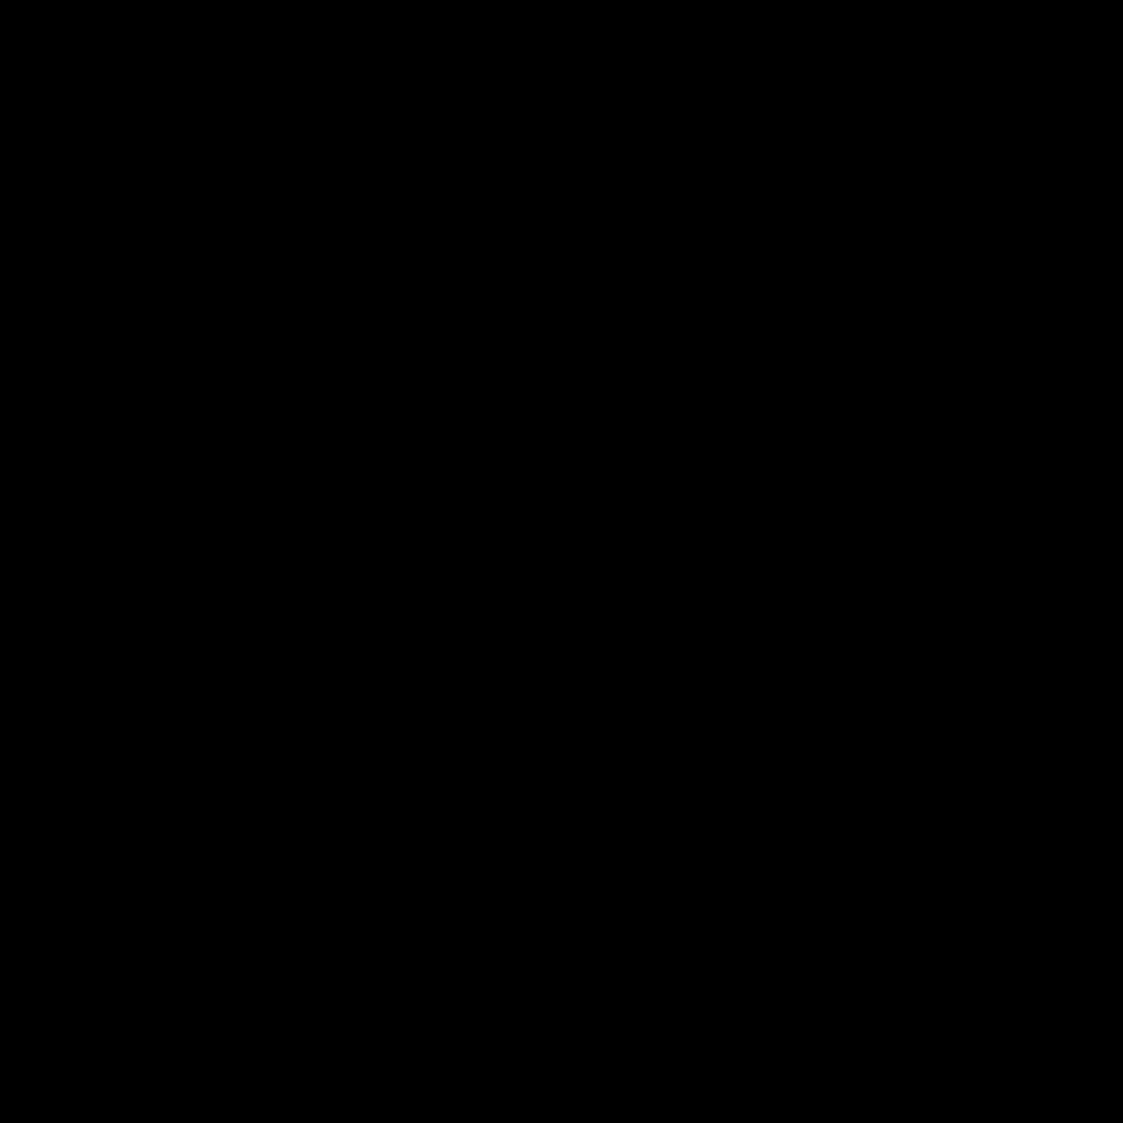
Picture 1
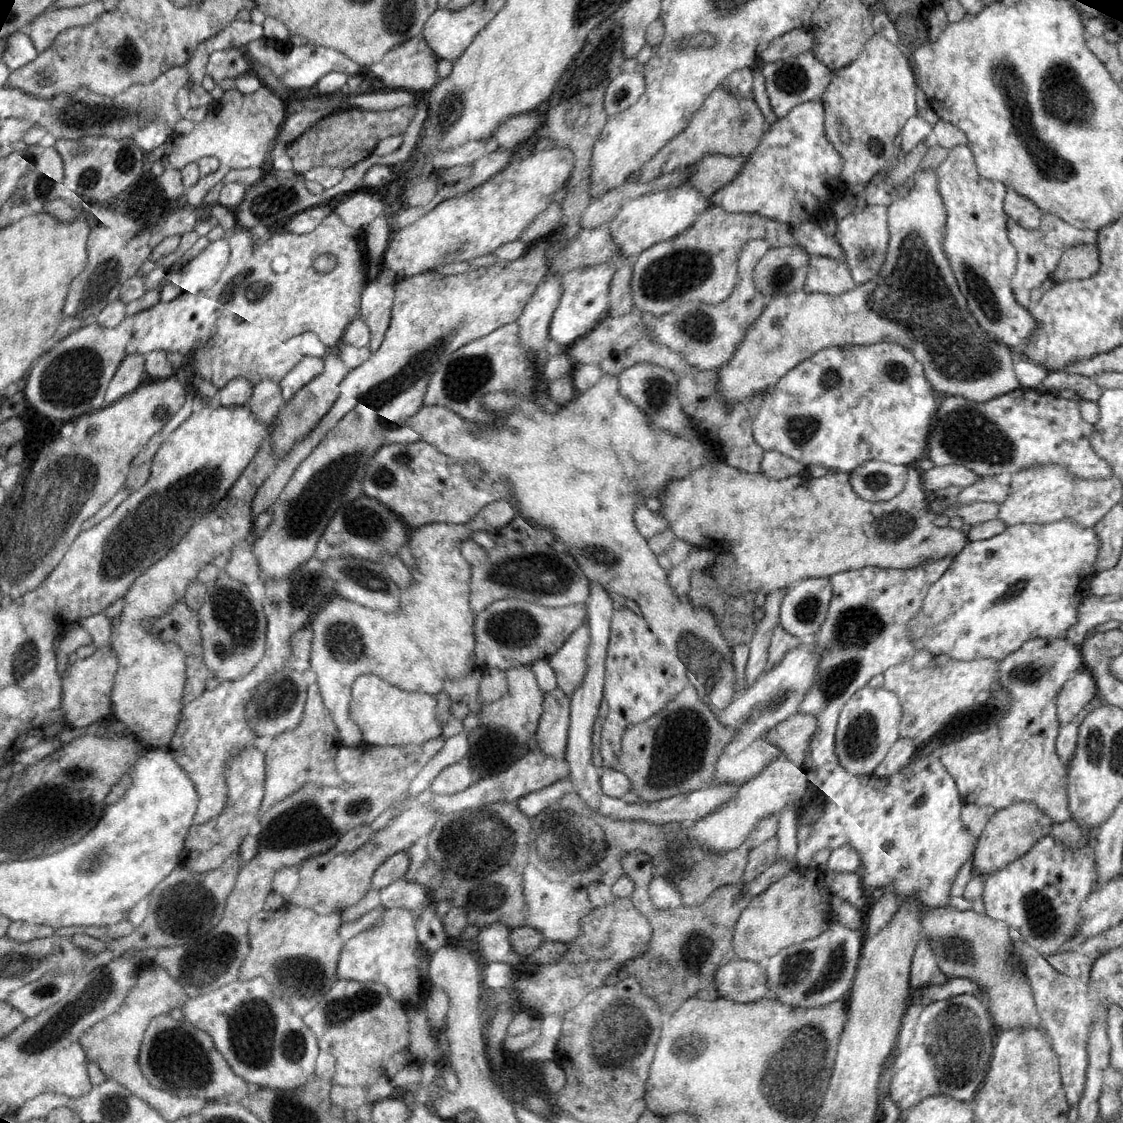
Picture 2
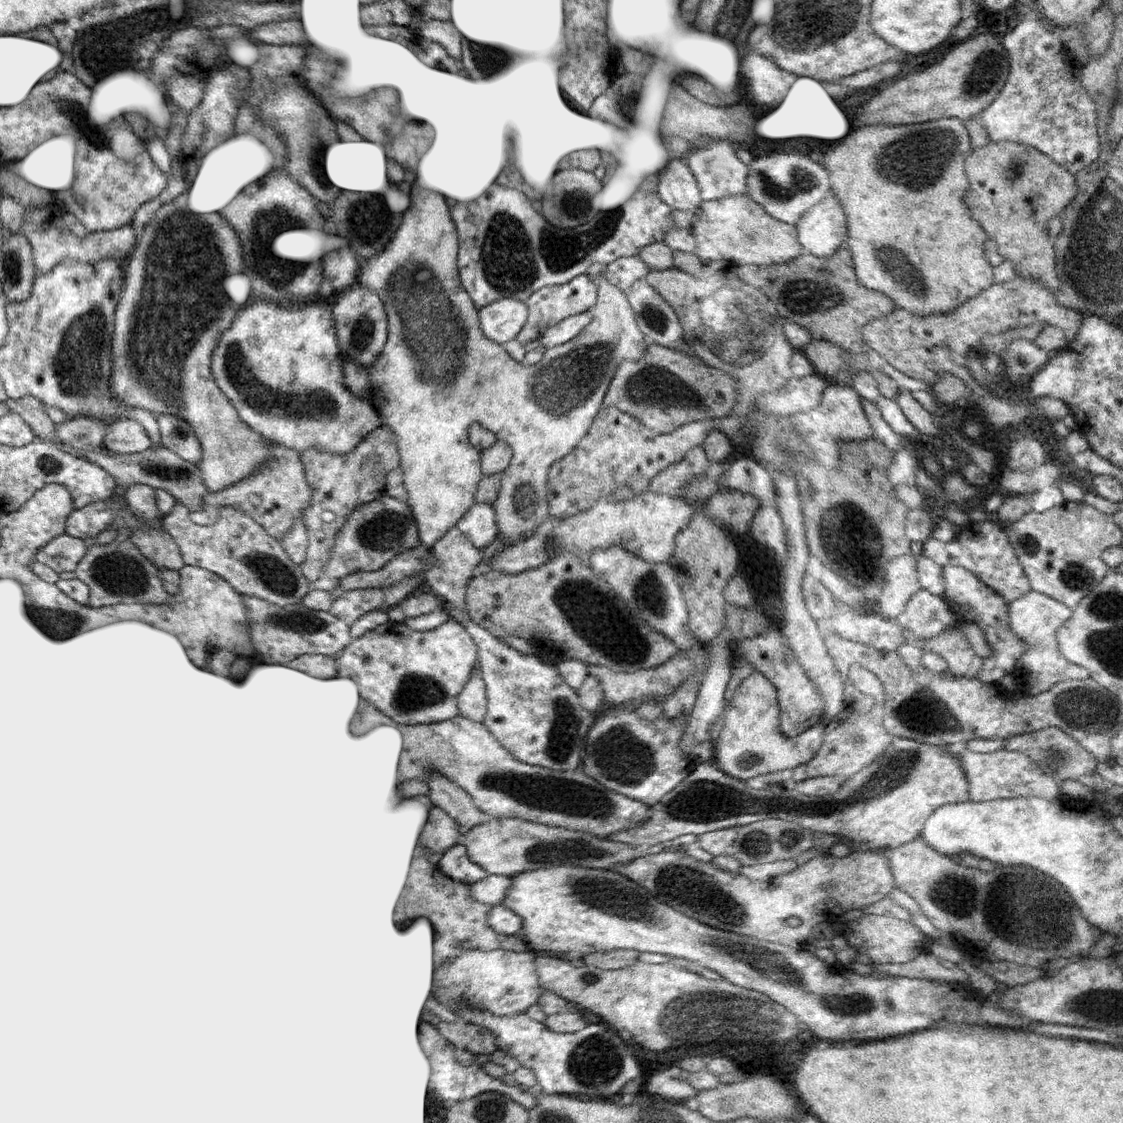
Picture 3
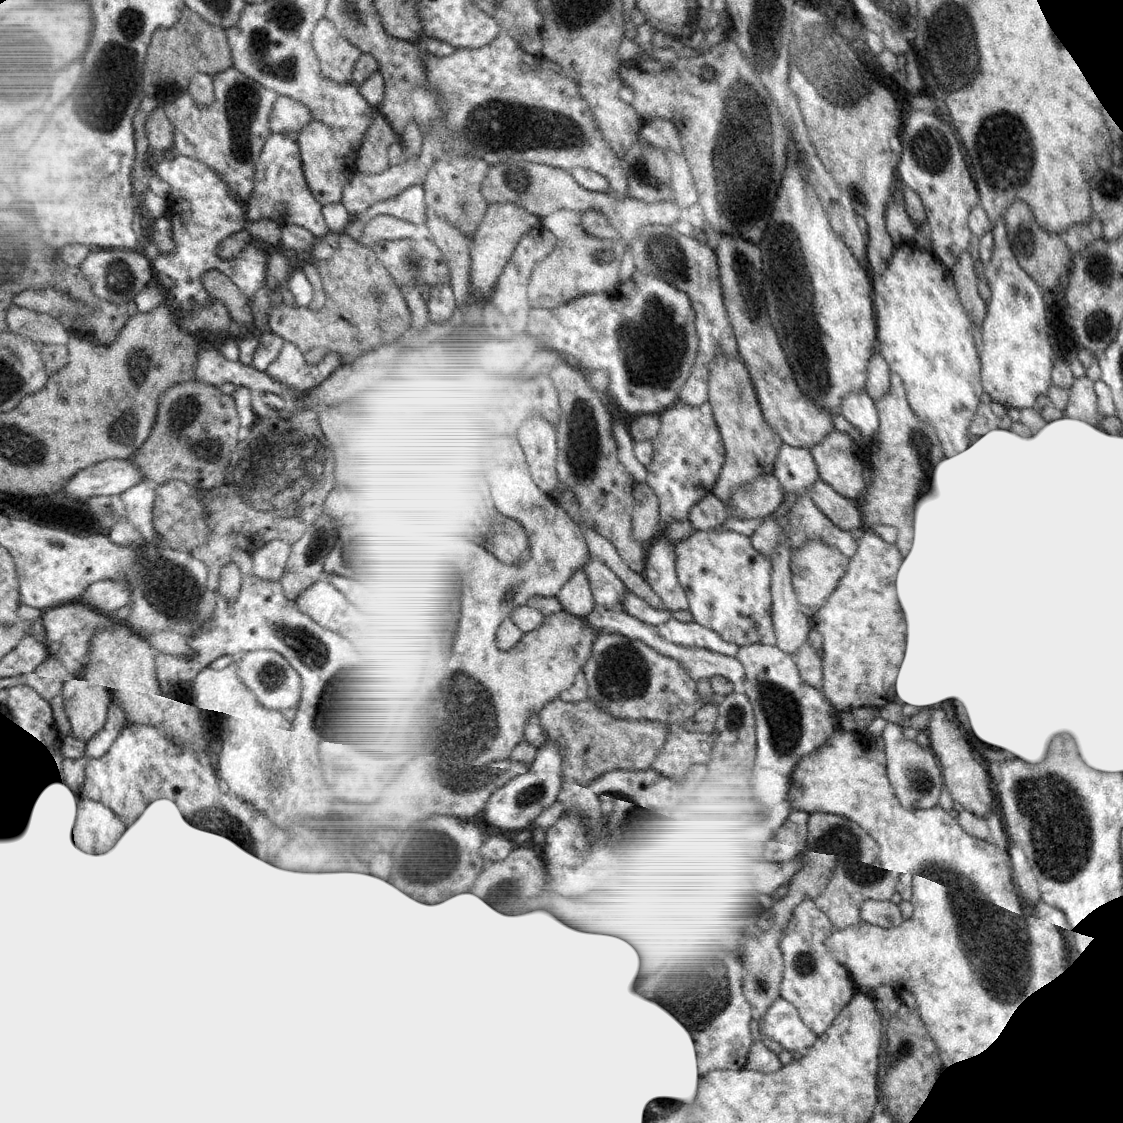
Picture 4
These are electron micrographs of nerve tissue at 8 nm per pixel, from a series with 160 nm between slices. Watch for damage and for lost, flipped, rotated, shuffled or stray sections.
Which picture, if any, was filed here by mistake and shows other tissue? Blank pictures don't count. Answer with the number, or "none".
none

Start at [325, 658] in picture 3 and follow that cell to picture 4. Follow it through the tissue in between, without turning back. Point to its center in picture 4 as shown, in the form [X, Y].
[808, 659]

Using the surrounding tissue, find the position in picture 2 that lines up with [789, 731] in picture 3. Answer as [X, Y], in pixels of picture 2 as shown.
[364, 680]

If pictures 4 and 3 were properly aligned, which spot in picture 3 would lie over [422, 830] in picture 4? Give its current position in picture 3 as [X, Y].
[395, 236]

